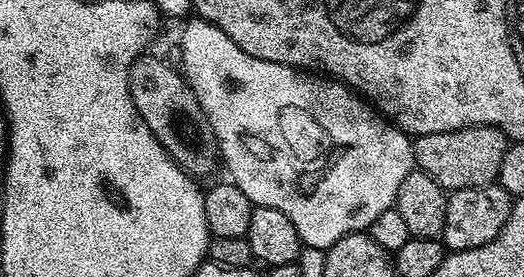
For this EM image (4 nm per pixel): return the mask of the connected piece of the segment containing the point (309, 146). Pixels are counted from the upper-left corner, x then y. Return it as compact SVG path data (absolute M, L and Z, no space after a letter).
M194 17L186 25L187 27L182 31L180 70L185 75L187 83L190 84L196 101L200 101L200 109L204 109L204 113L208 117L208 125L212 125L212 133L218 142L218 154L224 167L226 163L226 171L230 174L227 175L229 182L234 183L240 189L240 193L244 193L244 197L248 197L250 203L253 203L255 207L280 209L280 213L284 213L284 217L288 217L288 221L292 221L292 225L296 225L296 233L302 239L303 244L321 251L336 245L336 241L340 241L340 237L365 232L376 221L376 217L380 216L380 213L394 207L396 197L400 193L400 184L404 182L404 177L408 177L408 173L415 170L416 167L411 136L379 114L361 95L333 77L307 73L297 67L280 65L276 61L260 61L256 57L244 53L244 49L240 49L240 45L236 45L236 41L232 41L232 37L228 37L228 33L224 33L216 25L209 23L207 19Z

